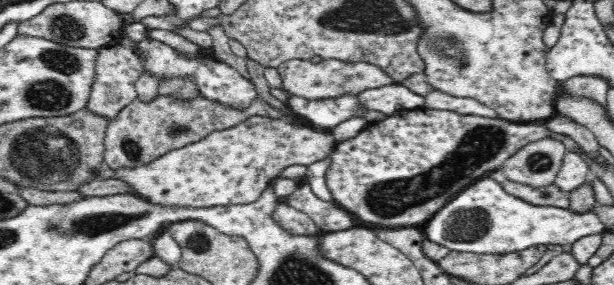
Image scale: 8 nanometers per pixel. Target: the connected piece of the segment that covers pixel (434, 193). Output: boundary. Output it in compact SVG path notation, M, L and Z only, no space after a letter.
M426 107L422 109L397 109L393 114L387 116L386 119L369 124L363 131L358 132L358 135L352 137L352 139L344 139L344 141L337 143L329 155L330 167L326 171L326 183L332 194L333 203L336 203L336 205L344 208L351 214L354 213L356 217L360 217L362 221L366 221L368 224L374 223L376 226L389 228L424 226L439 209L442 209L451 199L454 199L458 192L465 190L470 184L481 177L487 177L486 173L495 170L500 171L500 167L506 159L513 156L519 149L522 149L528 143L534 143L534 141L546 139L546 137L561 141L567 151L584 155L584 150L571 137L552 132L545 125L510 122L500 118L490 119L489 117L480 117L479 115L460 115L453 111L438 111L437 109L428 109Z

